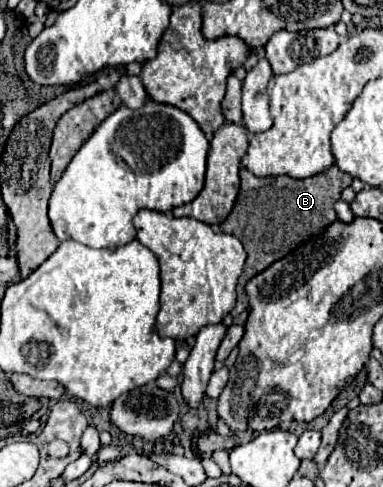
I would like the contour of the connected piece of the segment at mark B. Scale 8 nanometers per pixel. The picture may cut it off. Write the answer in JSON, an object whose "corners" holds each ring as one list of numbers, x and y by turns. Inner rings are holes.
{"corners":[[335,164,329,170,305,180,297,180,291,176,259,178,259,176,253,176,247,168,241,168,239,196,235,200,231,214,221,224,221,230,237,236,247,250,245,270,237,284,237,306,231,310,233,318,237,318,249,306,245,284,253,276,269,268,273,262,285,258,291,250,295,250,309,238,317,236,331,222,337,220,337,212,333,204,341,198,341,192,347,186,351,186,351,182,353,178,349,174,343,174],[281,186,287,186,287,188,281,188],[235,220,237,220,237,228,235,228]]}

